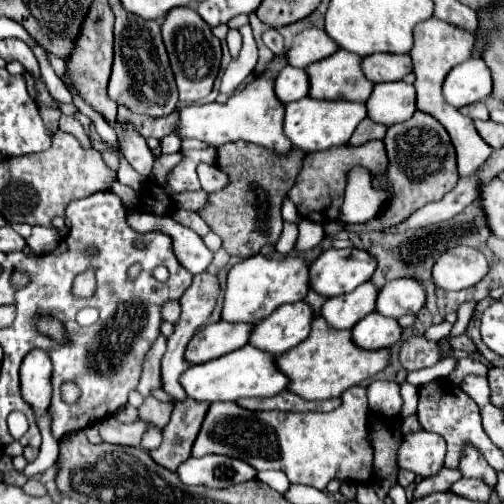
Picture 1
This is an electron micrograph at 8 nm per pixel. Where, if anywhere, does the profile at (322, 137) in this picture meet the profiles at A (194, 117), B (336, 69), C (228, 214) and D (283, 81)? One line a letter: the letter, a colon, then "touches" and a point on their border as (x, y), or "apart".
A: touches (283, 130)
B: touches (335, 100)
C: touches (299, 149)
D: touches (295, 100)

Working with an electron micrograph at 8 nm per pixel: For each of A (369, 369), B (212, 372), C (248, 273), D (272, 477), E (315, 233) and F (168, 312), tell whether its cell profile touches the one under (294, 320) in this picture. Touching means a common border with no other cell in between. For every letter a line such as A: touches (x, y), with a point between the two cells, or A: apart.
A: touches (300, 341)
B: touches (260, 349)
C: touches (276, 309)
D: apart
E: apart
F: apart

